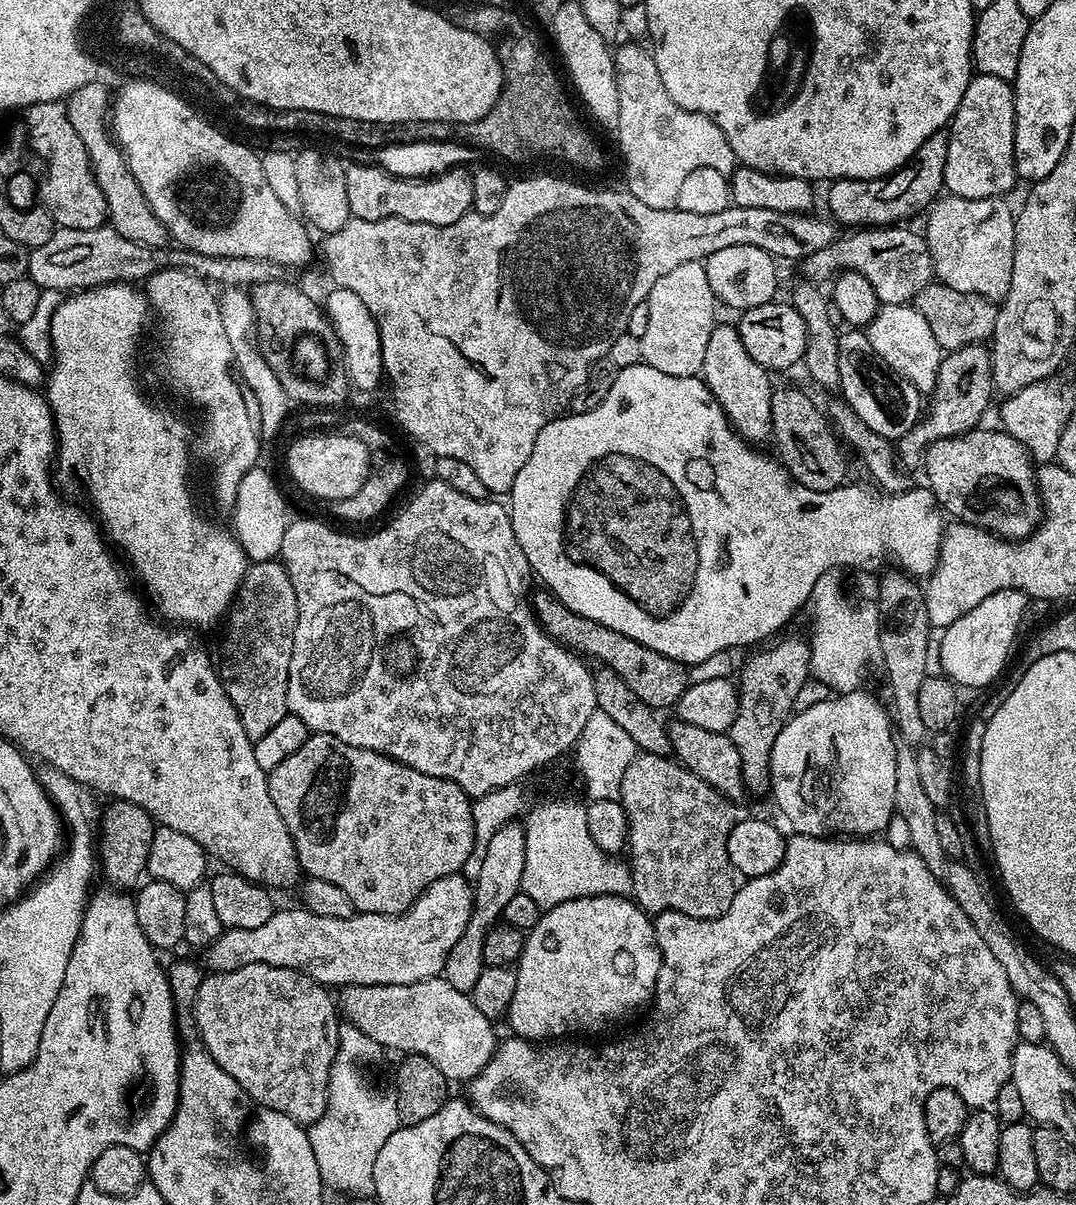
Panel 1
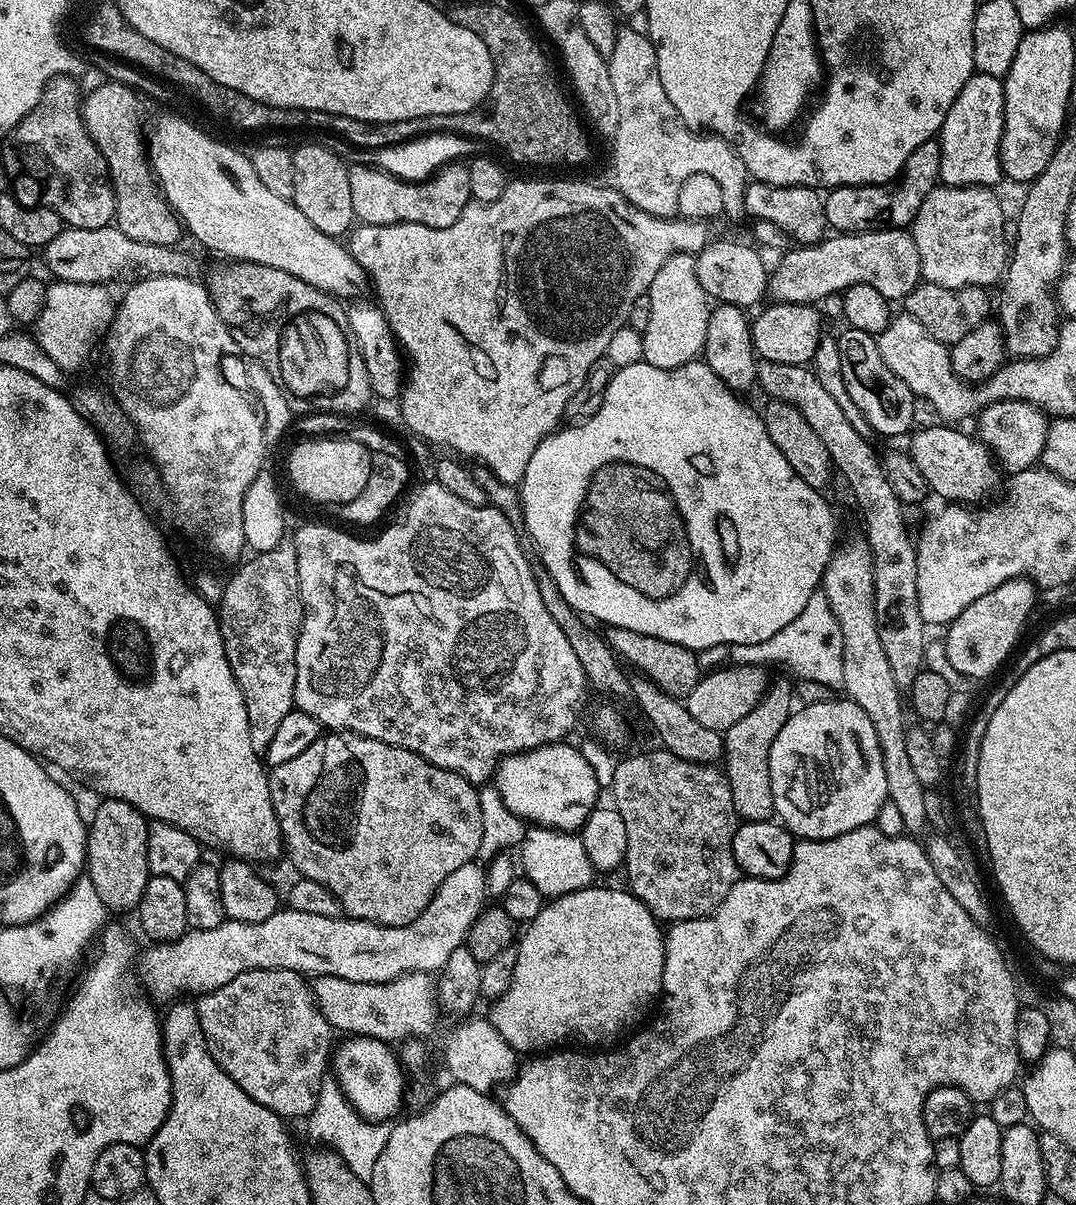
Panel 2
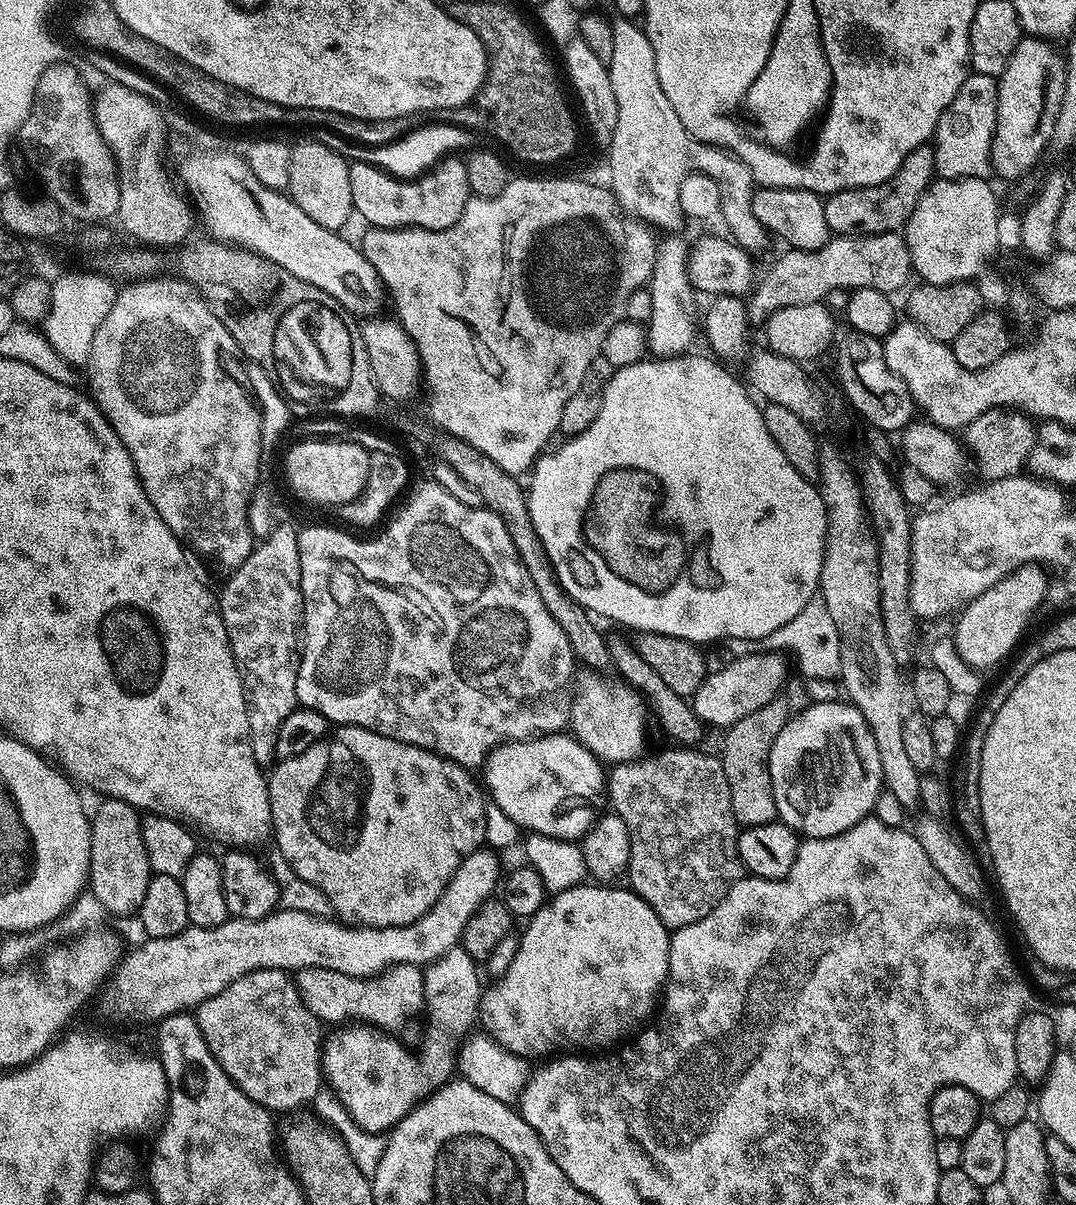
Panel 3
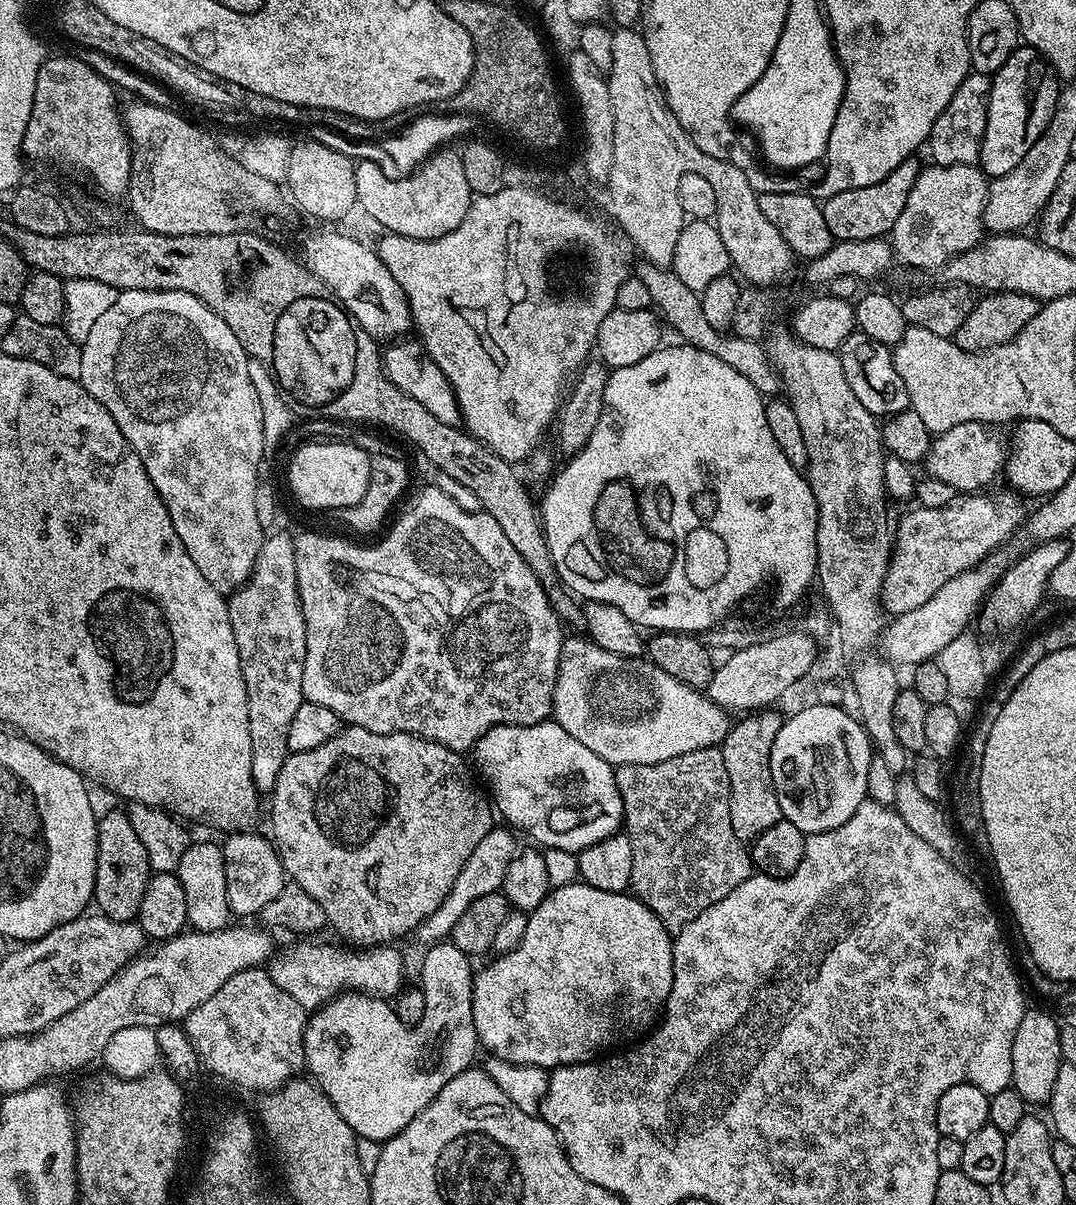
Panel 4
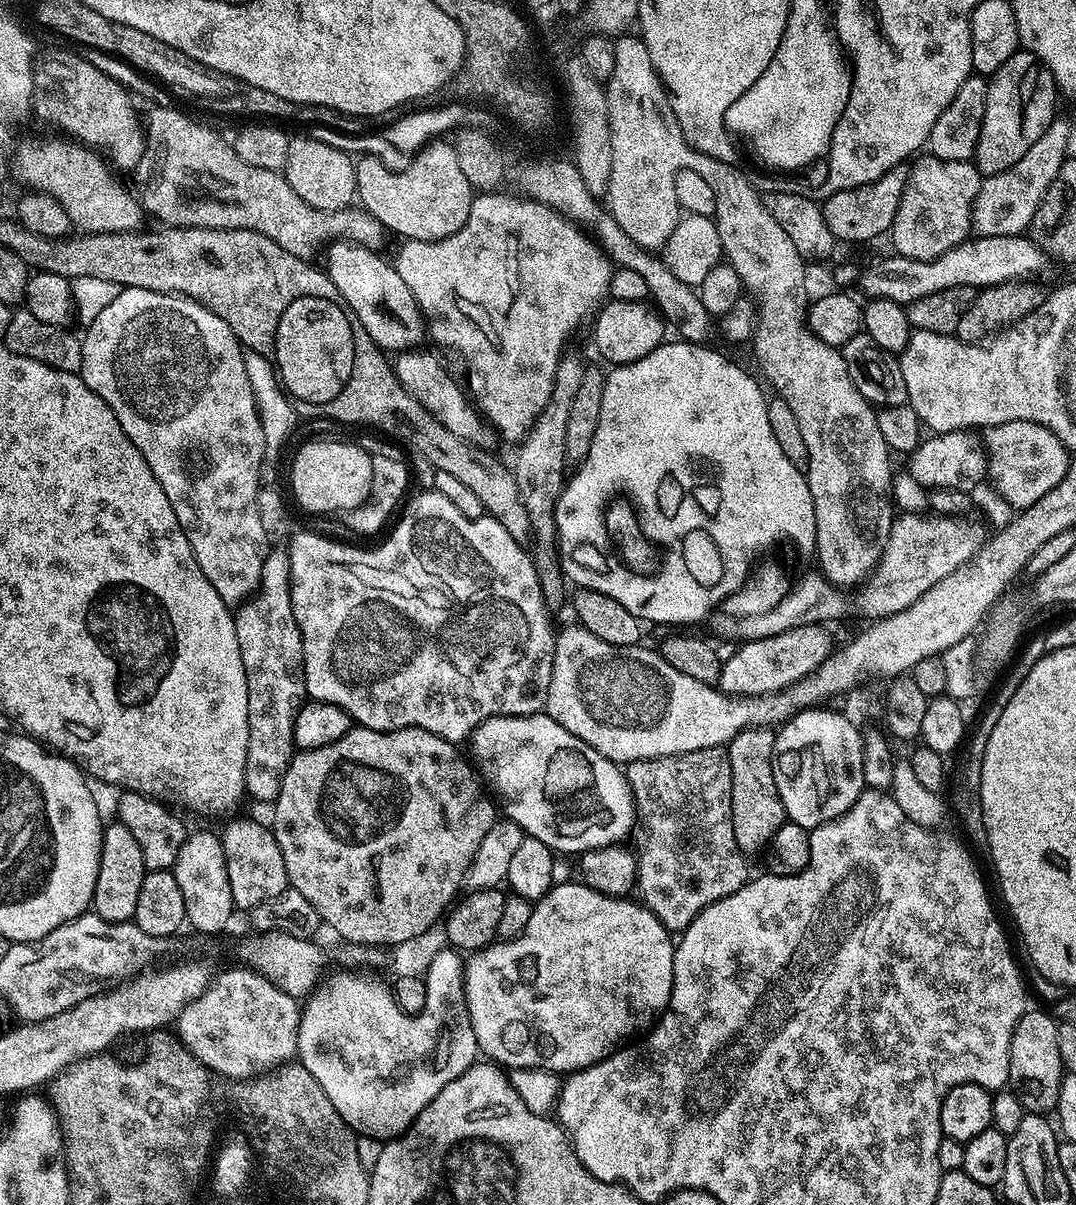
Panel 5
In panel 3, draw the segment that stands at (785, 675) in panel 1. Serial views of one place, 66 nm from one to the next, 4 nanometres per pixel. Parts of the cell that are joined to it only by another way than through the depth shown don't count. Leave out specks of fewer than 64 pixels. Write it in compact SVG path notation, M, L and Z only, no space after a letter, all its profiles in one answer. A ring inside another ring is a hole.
M780 698L771 700L766 706L762 706L762 710L754 710L754 714L742 718L723 733L722 759L726 782L730 782L730 806L741 829L770 824L777 819L768 763L774 738L782 734L782 726L786 726L790 715L790 709L782 701Z

